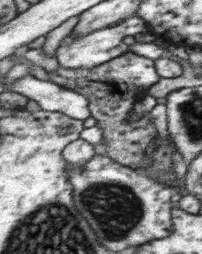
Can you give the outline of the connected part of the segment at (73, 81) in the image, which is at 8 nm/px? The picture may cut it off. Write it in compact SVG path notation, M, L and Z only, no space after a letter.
M129 50L124 54L106 61L106 63L98 65L90 69L64 69L59 66L52 73L47 73L49 81L63 88L81 89L82 95L87 99L89 104L89 113L92 119L95 119L96 127L102 130L102 140L106 142L105 154L109 158L112 158L115 162L119 162L120 165L128 166L129 168L140 170L149 166L149 159L147 159L146 149L149 147L149 143L152 138L157 138L156 129L153 124L148 120L148 115L145 113L138 120L129 120L128 114L132 109L132 106L143 95L141 89L149 88L150 85L156 83L160 79L159 75L155 72L153 67L153 61L146 59L146 57L139 57L134 55Z

